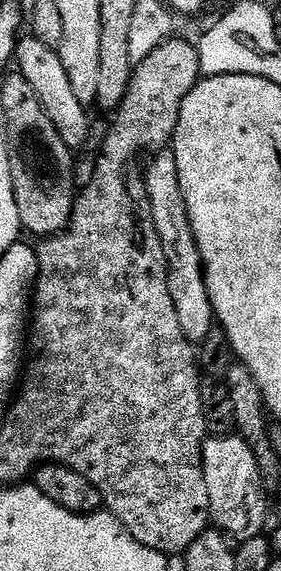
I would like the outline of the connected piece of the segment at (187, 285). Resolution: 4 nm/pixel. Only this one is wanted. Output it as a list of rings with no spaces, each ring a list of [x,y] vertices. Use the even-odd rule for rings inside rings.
[[[163,149],[152,154],[150,159],[151,164],[148,162],[145,167],[147,192],[153,213],[153,225],[157,225],[157,233],[165,249],[169,297],[173,297],[173,309],[177,309],[177,322],[181,324],[181,333],[185,333],[191,344],[198,345],[207,336],[209,329],[216,326],[217,320],[213,305],[209,301],[209,289],[205,285],[201,253],[193,237],[189,213],[185,209],[185,197],[181,197],[175,152]]]

